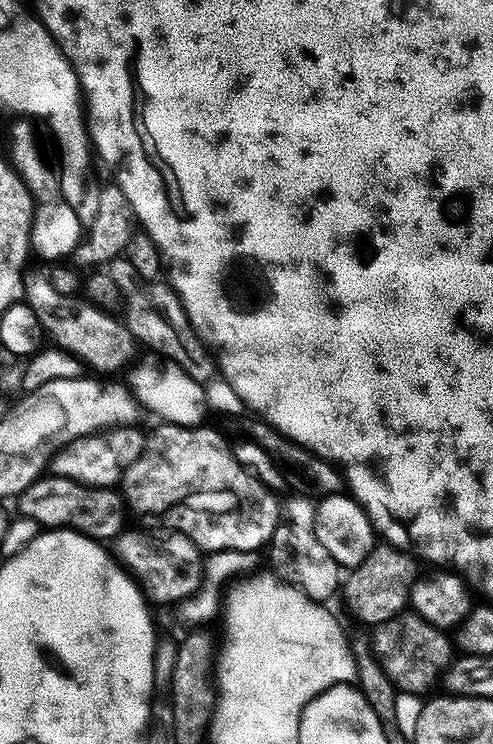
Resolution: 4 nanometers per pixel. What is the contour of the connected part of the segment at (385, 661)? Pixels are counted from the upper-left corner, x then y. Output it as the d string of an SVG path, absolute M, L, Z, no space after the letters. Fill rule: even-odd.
M405 610L400 615L375 625L373 632L376 633L372 636L370 651L401 692L431 693L431 688L441 683L454 660L454 644L449 633L445 629L434 627L411 610Z

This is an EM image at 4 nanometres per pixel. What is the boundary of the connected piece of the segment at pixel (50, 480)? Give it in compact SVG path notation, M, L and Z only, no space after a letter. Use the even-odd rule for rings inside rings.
M45 474L20 492L18 503L19 515L30 518L44 530L70 528L73 532L89 536L91 540L112 542L126 528L126 505L123 495L115 487L91 488L70 478Z

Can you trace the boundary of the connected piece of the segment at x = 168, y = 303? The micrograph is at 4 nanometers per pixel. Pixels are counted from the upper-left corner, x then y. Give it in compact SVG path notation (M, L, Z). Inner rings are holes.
M123 258L113 260L110 271L114 282L118 282L124 295L122 320L132 332L134 340L143 347L145 344L152 351L149 353L182 366L182 370L186 370L186 374L190 374L194 382L207 385L208 379L217 375L218 365L213 353L206 347L200 335L192 329L186 310L176 297L175 290L159 279L142 280L138 270L134 270L134 266L130 266L130 262Z

